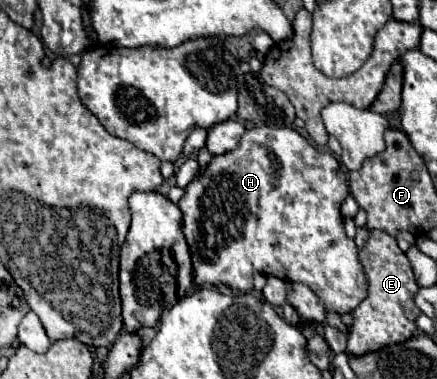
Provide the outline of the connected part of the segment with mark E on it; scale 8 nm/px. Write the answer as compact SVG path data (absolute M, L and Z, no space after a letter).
M371 232L369 242L359 250L359 258L361 258L361 264L365 266L365 272L367 272L367 278L369 278L369 296L353 310L355 322L349 328L349 342L347 342L347 354L353 354L353 356L363 356L363 354L375 352L375 350L379 350L383 346L399 344L403 340L409 340L411 336L418 333L415 321L421 314L414 302L415 292L419 290L419 286L415 282L411 264L409 264L407 256L405 256L405 252L397 246L397 240L391 234L387 234L387 232Z

